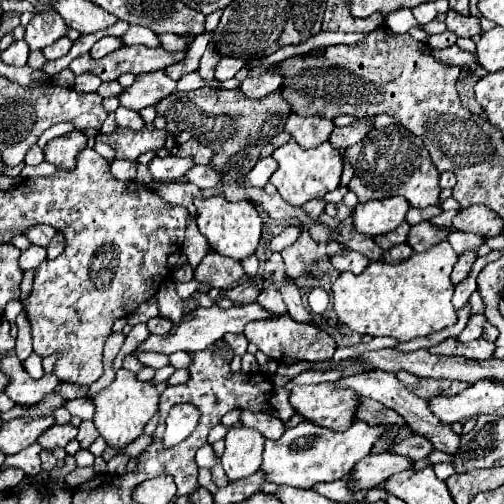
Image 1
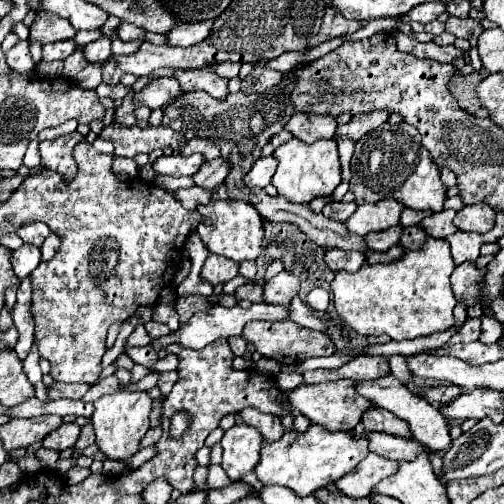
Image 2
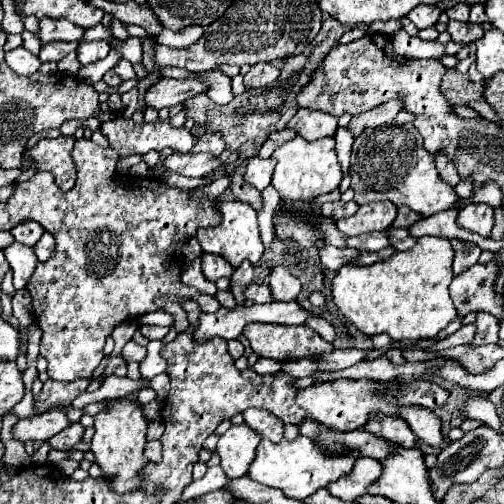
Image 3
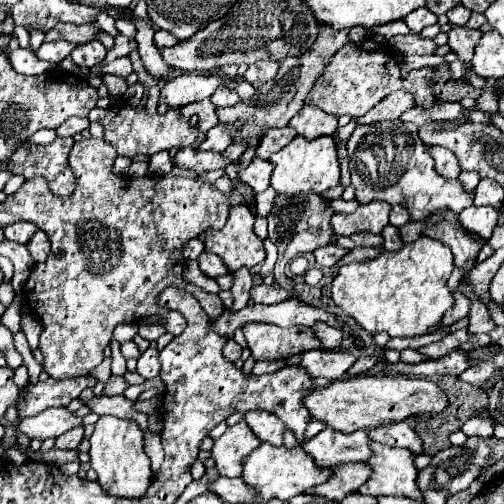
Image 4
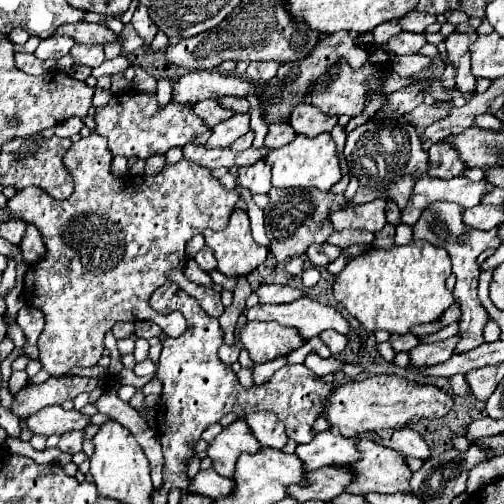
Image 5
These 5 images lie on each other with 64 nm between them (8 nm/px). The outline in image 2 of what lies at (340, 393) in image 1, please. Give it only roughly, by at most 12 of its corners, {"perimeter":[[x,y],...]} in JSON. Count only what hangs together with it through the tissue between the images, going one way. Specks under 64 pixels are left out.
{"perimeter":[[354,380],[302,384],[292,408],[330,432],[352,430],[370,400]]}

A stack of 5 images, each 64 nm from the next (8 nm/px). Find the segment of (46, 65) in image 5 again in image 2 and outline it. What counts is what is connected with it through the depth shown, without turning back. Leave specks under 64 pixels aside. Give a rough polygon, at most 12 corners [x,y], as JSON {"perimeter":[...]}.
{"perimeter":[[20,40],[6,52],[6,62],[16,72],[34,70],[30,48]]}

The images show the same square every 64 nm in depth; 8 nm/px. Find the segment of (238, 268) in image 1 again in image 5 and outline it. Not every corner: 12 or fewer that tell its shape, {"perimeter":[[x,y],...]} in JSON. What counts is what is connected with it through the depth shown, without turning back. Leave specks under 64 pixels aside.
{"perimeter":[[208,246],[196,258],[204,272],[216,270],[216,258]]}

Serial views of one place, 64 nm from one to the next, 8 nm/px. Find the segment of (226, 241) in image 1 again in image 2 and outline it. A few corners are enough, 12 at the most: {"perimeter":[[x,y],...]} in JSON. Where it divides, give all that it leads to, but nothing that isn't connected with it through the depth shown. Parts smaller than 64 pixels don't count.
{"perimeter":[[248,202],[196,208],[212,254],[234,262],[262,252],[262,216]]}

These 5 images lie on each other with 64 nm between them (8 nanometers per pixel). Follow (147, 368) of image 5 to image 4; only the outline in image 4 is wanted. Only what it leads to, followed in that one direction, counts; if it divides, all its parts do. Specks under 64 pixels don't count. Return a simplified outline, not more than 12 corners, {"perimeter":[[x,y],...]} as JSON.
{"perimeter":[[156,342],[138,358],[136,372],[144,378],[160,374]]}

